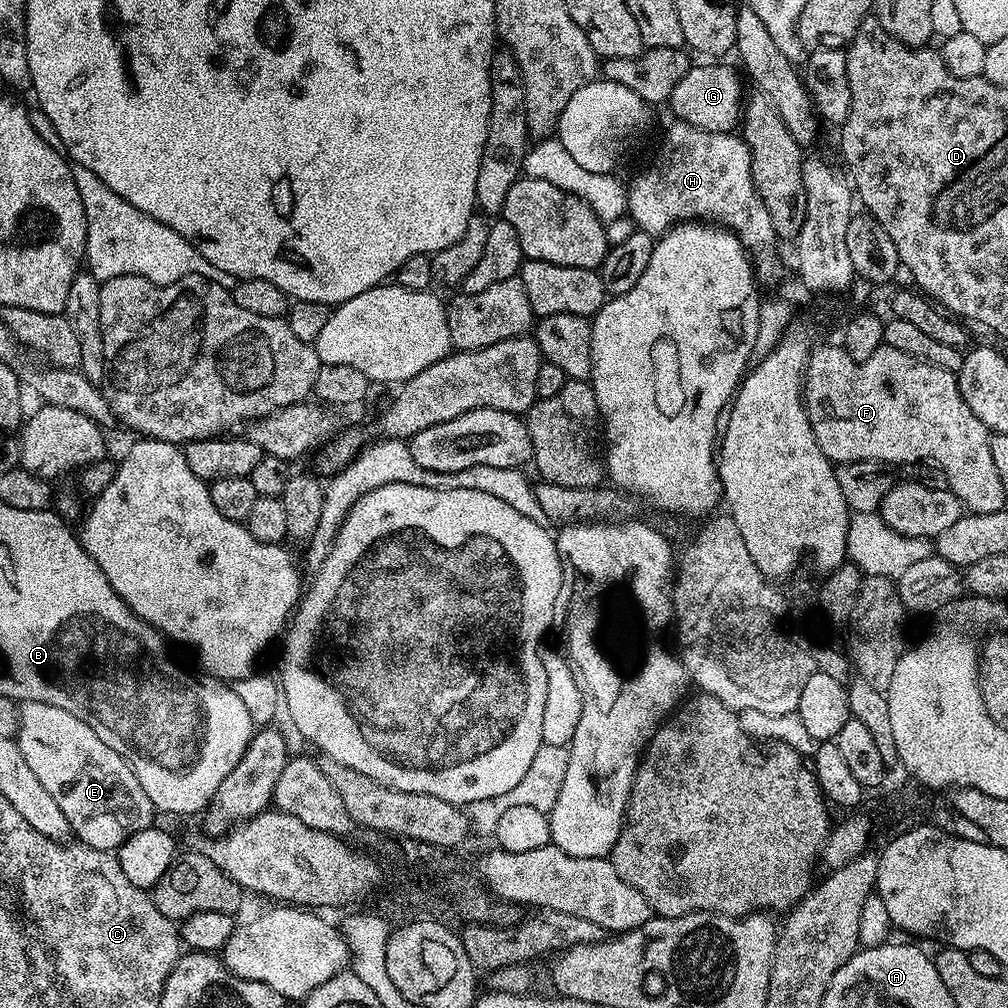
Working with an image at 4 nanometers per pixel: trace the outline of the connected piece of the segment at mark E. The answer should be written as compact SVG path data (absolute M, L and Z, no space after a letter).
M23 701L19 705L20 729L15 742L26 758L26 766L34 770L46 794L58 802L58 810L66 814L72 836L94 850L119 849L120 843L138 830L153 827L154 809L142 782L134 770L82 718L74 718L70 710L50 706L46 702Z

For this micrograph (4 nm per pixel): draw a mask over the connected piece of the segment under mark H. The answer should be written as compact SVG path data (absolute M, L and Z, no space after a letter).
M669 119L660 140L660 149L645 172L640 172L627 185L627 215L636 223L637 229L659 238L669 228L685 222L696 222L703 218L719 227L727 228L740 239L740 244L754 257L754 275L761 285L772 284L780 276L780 260L772 247L776 244L778 225L772 221L769 201L761 196L752 177L752 152L743 135L735 131L707 132L690 126L685 120Z

